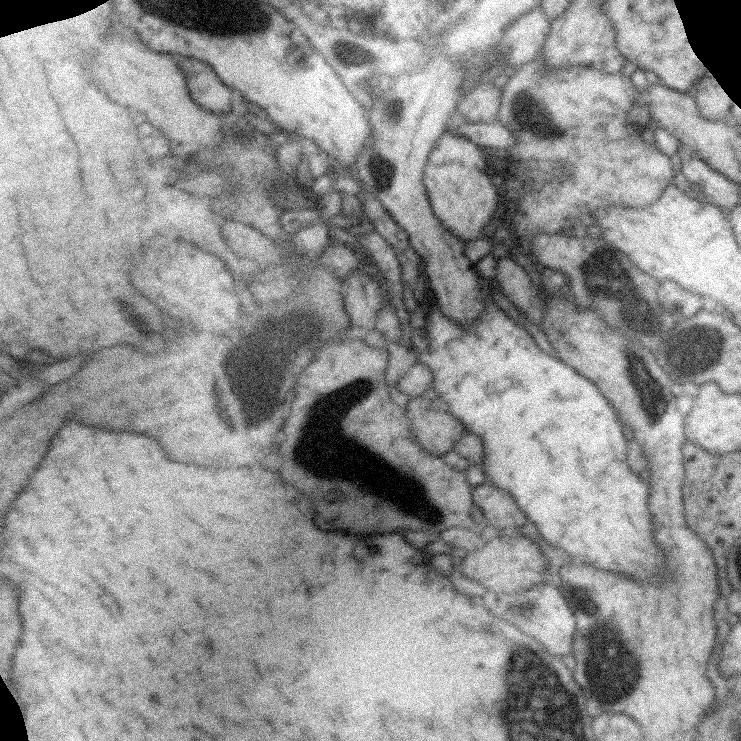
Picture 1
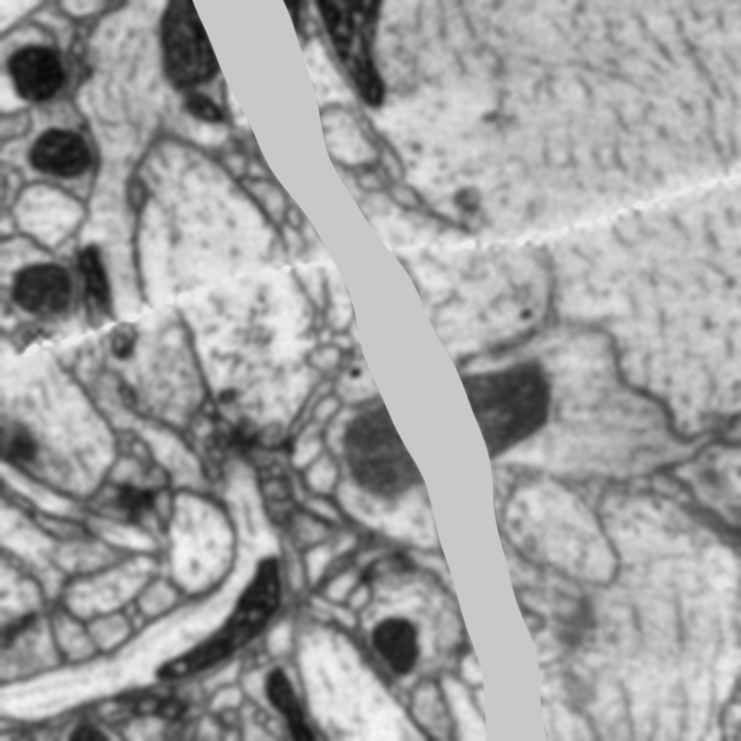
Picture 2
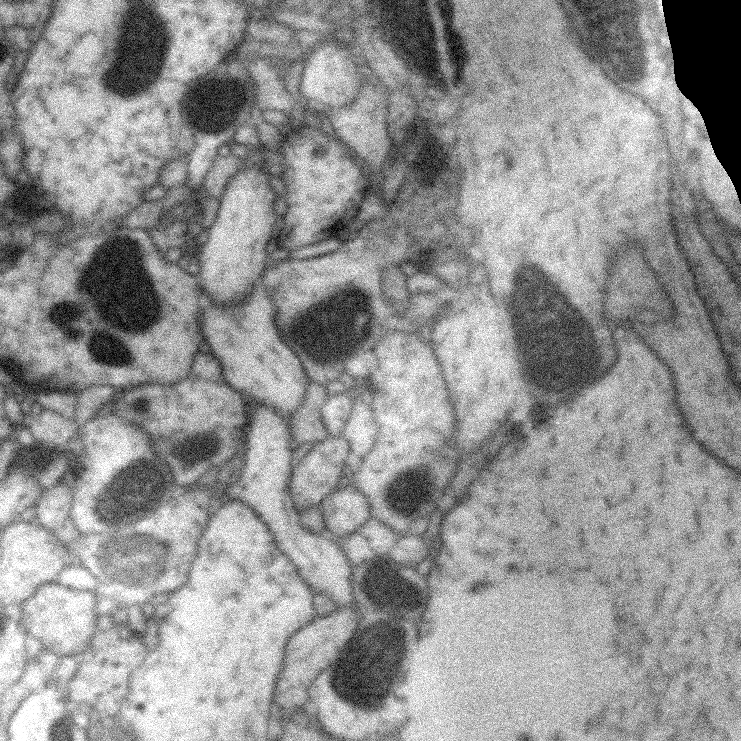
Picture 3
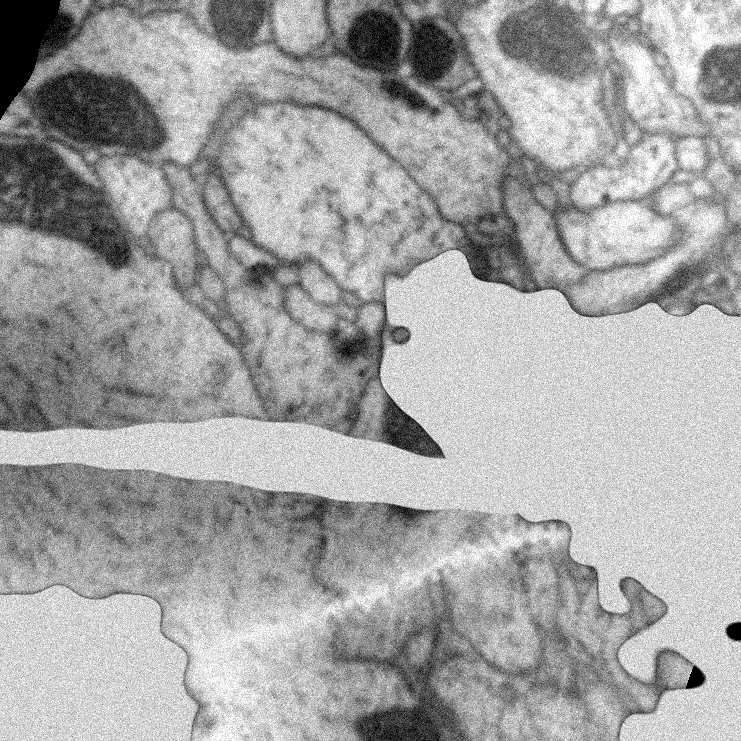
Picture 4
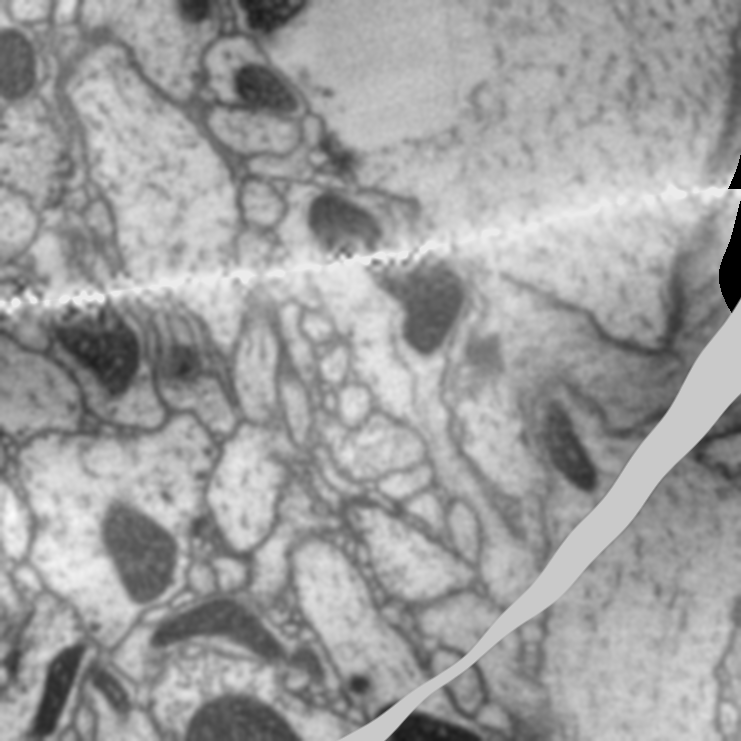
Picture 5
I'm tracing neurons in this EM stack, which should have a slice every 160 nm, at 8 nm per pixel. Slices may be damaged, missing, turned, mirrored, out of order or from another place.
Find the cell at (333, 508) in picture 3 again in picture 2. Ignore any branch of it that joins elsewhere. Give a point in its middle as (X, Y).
(271, 197)

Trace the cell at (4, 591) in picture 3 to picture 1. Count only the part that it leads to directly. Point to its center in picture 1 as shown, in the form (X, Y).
(706, 347)

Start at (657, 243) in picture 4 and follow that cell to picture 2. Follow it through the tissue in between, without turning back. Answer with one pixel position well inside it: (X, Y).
(201, 541)

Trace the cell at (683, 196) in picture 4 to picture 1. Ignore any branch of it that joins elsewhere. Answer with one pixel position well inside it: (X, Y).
(481, 103)

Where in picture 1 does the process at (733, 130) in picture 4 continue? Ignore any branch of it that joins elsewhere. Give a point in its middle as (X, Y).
(664, 35)

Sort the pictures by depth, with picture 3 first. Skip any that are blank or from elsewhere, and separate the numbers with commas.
3, 5, 1, 2, 4

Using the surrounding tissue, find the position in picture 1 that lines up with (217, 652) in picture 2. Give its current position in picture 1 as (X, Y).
(408, 62)

